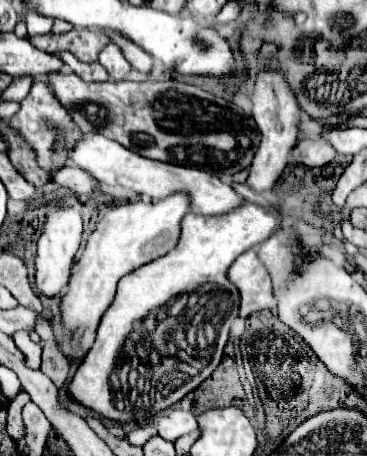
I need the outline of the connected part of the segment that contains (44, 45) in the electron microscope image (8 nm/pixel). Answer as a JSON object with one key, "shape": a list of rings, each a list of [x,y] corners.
{"shape":[[[72,29],[64,35],[38,35],[38,37],[30,37],[32,45],[36,45],[42,51],[48,53],[56,53],[56,51],[70,51],[76,59],[90,63],[98,59],[100,49],[110,41],[108,37],[90,37],[88,31],[80,29]]]}

